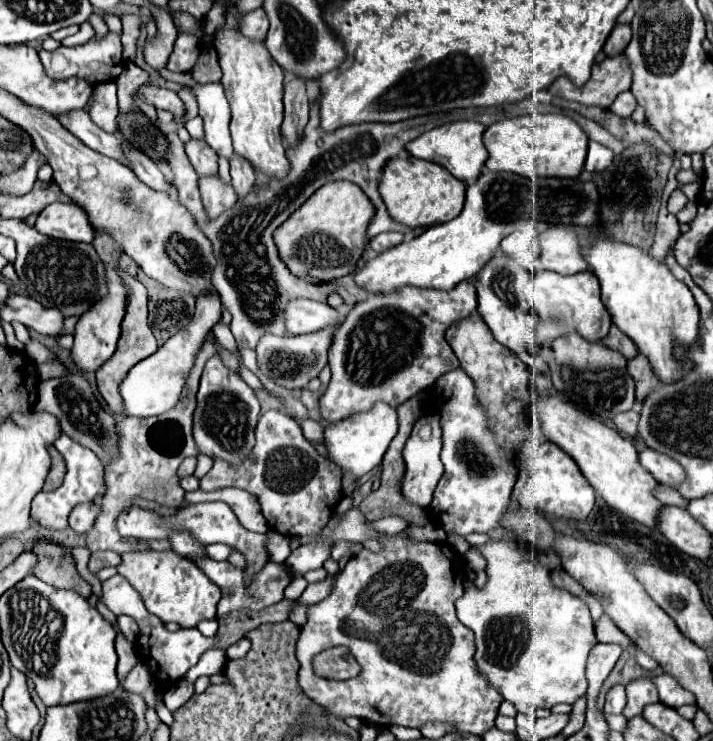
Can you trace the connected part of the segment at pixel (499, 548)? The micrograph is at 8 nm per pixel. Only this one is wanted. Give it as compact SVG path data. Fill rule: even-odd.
M490 541L482 548L482 554L488 560L488 580L484 588L470 586L456 600L460 622L474 632L474 662L478 672L496 686L504 700L512 702L518 712L532 714L536 708L552 708L558 702L574 704L588 688L584 676L586 660L590 648L598 642L586 602L568 590L556 588L550 580L550 570L536 558L524 554L520 544Z

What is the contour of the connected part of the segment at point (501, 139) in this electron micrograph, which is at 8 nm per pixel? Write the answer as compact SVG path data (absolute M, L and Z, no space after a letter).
M526 114L488 126L484 132L484 146L490 152L484 166L492 172L512 172L530 180L536 180L536 176L578 178L586 160L588 138L584 130L568 116Z

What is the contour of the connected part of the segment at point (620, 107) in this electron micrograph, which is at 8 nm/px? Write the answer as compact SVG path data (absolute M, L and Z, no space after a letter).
M622 92L614 100L614 104L610 106L610 110L616 112L618 116L622 116L622 118L630 118L630 114L634 112L634 108L636 108L636 98L632 96L632 92Z

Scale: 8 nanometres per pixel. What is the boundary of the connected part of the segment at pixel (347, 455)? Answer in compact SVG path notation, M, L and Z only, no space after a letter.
M374 404L368 412L350 416L346 420L340 420L338 424L330 424L324 428L328 458L334 460L342 472L350 470L354 476L364 476L372 468L376 468L382 462L382 456L390 444L390 440L398 432L398 416L396 410L390 404Z

